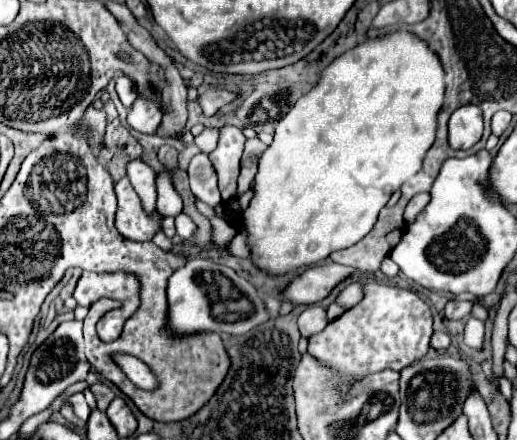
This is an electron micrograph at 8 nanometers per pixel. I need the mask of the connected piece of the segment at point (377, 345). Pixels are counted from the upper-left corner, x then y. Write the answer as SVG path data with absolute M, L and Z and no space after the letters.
M369 282L365 284L365 298L357 306L347 310L341 318L333 320L323 332L309 338L309 354L319 358L323 364L333 366L339 374L343 374L345 382L351 382L353 378L363 378L367 374L373 374L385 368L403 370L411 366L413 362L421 360L429 352L431 334L433 334L431 308L419 298L419 294L405 288Z

